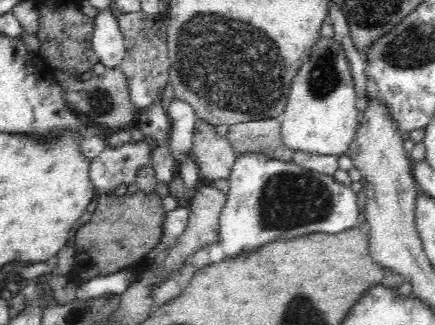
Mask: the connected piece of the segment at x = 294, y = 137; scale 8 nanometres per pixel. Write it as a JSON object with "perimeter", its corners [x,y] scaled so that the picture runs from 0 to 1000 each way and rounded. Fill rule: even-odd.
{"perimeter":[[[768,111],[731,120],[722,132],[722,169],[676,231],[662,317],[644,354],[651,446],[680,468],[795,474],[825,382],[821,323],[814,234],[786,129]]]}

